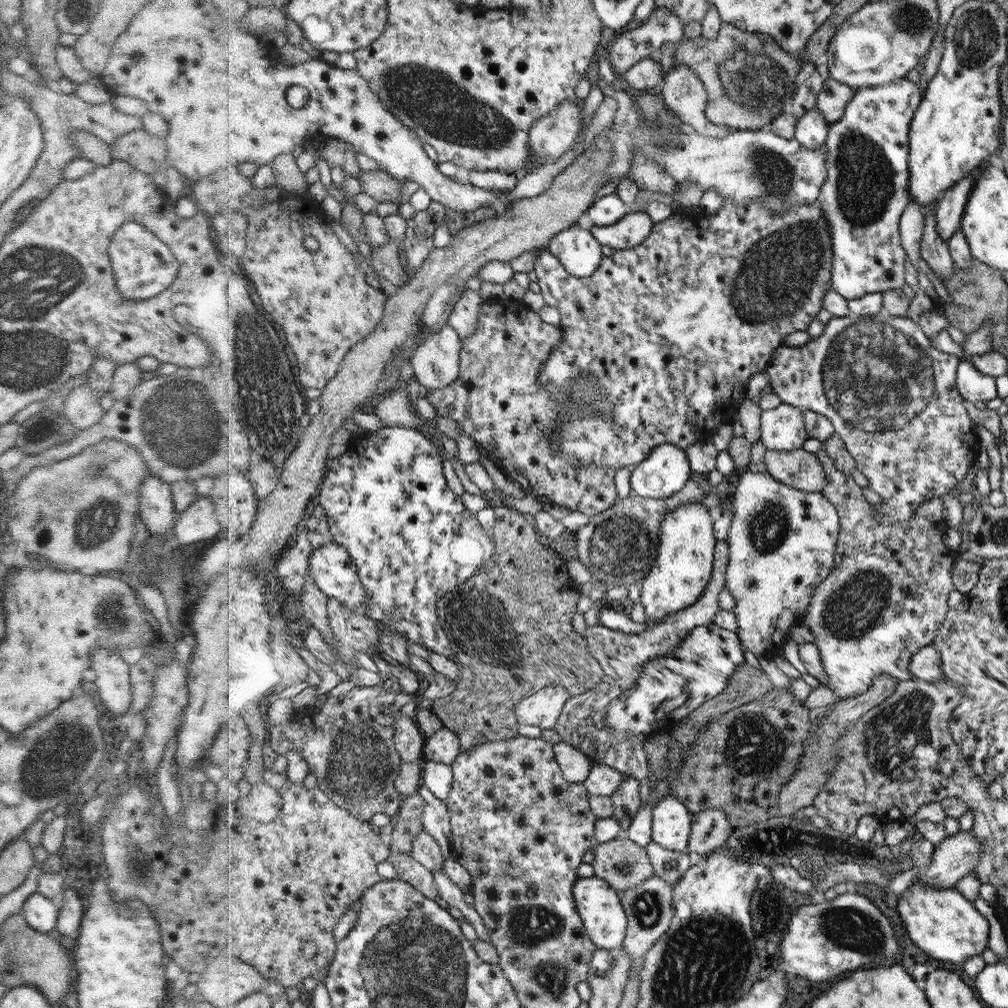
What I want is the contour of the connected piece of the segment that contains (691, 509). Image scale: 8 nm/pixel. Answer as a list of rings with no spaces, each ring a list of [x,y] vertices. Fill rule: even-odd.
[[[685,502],[665,514],[658,528],[659,547],[655,564],[644,576],[641,586],[641,605],[647,619],[661,620],[673,612],[696,603],[708,587],[712,572],[714,542],[712,520],[701,502]]]

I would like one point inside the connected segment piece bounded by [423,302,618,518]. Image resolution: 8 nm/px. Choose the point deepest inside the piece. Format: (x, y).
(497, 401)

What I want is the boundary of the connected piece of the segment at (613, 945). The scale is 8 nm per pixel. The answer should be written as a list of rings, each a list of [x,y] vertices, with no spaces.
[[[595,875],[591,878],[580,877],[576,880],[575,904],[580,904],[580,916],[584,916],[583,926],[588,928],[588,932],[592,932],[592,940],[596,940],[596,949],[616,951],[622,948],[626,940],[629,918],[615,888]]]

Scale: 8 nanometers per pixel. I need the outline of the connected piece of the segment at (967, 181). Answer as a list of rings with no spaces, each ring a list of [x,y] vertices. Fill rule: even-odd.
[[[984,163],[979,168],[972,170],[971,174],[965,176],[952,189],[944,192],[940,201],[937,202],[935,223],[938,224],[939,237],[942,240],[950,240],[957,229],[961,228],[961,216],[982,167],[984,167]]]

